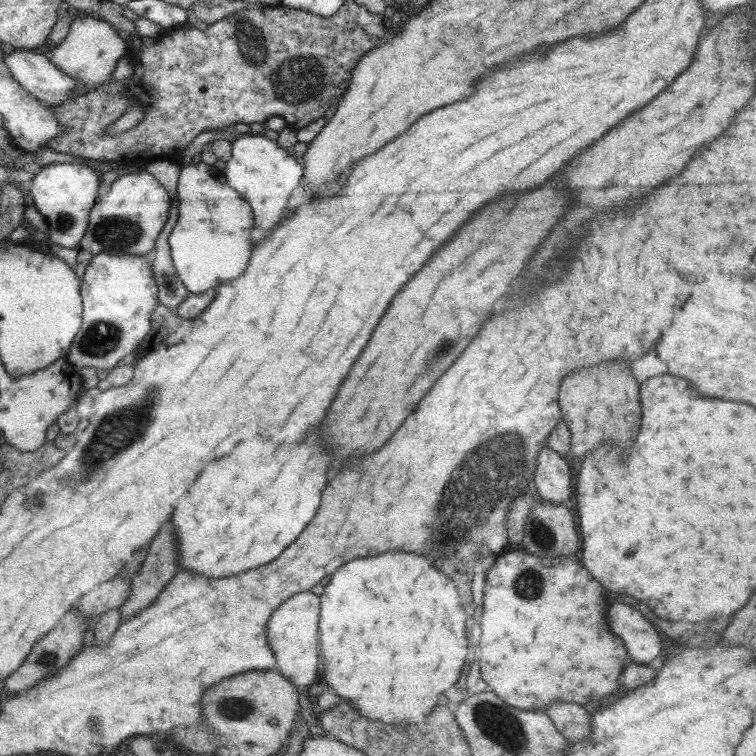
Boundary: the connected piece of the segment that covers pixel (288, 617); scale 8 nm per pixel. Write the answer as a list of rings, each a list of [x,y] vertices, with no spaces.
[[[312,591],[299,592],[278,605],[266,622],[266,640],[274,652],[277,672],[292,684],[311,686],[317,674],[320,655],[319,639],[320,598]]]

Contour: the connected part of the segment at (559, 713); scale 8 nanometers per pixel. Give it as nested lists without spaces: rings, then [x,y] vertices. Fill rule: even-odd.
[[[554,702],[546,708],[550,721],[555,725],[559,734],[568,742],[584,741],[590,731],[590,714],[582,705],[572,702]]]

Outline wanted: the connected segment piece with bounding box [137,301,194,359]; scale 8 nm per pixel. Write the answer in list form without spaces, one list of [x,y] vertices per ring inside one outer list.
[[[158,301],[150,316],[151,331],[138,345],[138,357],[142,359],[152,350],[182,342],[183,338],[190,334],[190,326],[193,323],[194,320],[177,316],[176,311]]]

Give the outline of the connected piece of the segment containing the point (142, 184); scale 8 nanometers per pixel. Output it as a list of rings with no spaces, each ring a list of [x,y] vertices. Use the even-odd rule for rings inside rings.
[[[144,171],[120,174],[111,184],[110,192],[100,196],[89,215],[89,224],[82,241],[72,249],[52,245],[48,238],[42,244],[34,244],[34,250],[52,252],[52,255],[66,260],[70,267],[81,277],[86,266],[96,254],[109,252],[110,254],[138,254],[151,256],[155,248],[158,235],[162,232],[169,218],[171,208],[170,194],[152,174]]]

